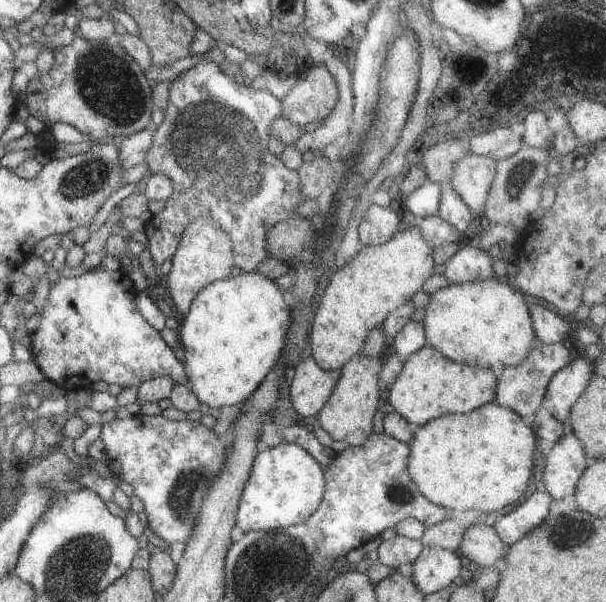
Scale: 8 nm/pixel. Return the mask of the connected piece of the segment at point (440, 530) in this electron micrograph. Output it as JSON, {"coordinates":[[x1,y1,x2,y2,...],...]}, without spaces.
{"coordinates":[[451,518,427,526,420,537,423,548,443,548,454,552,462,540,465,527,453,522]]}

